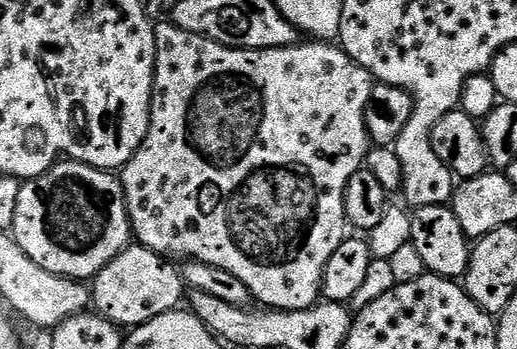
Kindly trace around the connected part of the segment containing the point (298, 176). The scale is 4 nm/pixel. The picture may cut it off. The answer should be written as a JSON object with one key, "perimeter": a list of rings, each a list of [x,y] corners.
{"perimeter":[[[158,22],[154,24],[154,41],[156,42],[156,54],[154,55],[154,93],[152,94],[152,102],[150,103],[150,125],[148,126],[148,134],[140,146],[140,150],[136,150],[136,154],[132,159],[120,169],[124,202],[128,206],[128,218],[130,219],[130,230],[133,239],[137,241],[137,243],[144,245],[148,250],[155,252],[157,256],[163,258],[173,258],[178,262],[198,260],[202,264],[216,266],[220,270],[228,270],[228,274],[232,274],[232,278],[240,278],[240,282],[244,282],[244,286],[250,292],[251,297],[253,297],[255,301],[259,300],[259,302],[262,303],[259,305],[265,306],[267,309],[277,310],[279,312],[295,312],[296,310],[313,308],[315,304],[319,303],[320,297],[322,296],[324,266],[328,266],[328,258],[332,258],[332,254],[336,254],[336,250],[348,236],[346,211],[344,210],[344,194],[346,193],[346,187],[352,178],[352,174],[359,172],[365,165],[366,156],[369,154],[372,147],[370,135],[366,129],[366,108],[372,103],[372,77],[370,72],[364,70],[362,66],[357,64],[342,47],[335,46],[330,42],[306,42],[310,44],[300,42],[293,48],[273,48],[272,50],[225,48],[225,46],[218,43],[216,40],[208,40],[205,36],[201,36],[200,34],[192,34],[188,30],[178,28],[172,22],[165,23],[166,24],[160,24],[160,22]]]}

